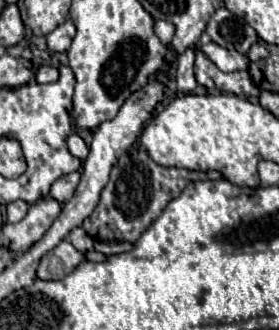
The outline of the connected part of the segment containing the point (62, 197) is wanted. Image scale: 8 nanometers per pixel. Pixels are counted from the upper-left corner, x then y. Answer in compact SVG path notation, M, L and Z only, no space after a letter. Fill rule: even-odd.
M73 172L73 174L67 174L67 176L61 176L55 184L53 184L53 198L61 204L69 202L75 194L75 188L79 184L79 172Z

